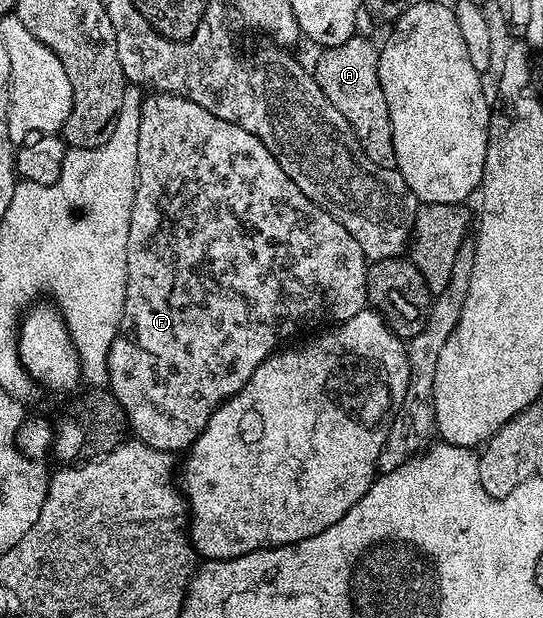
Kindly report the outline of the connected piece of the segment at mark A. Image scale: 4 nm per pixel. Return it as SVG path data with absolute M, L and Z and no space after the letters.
M356 33L345 45L324 47L315 59L313 74L321 93L333 101L333 109L349 121L361 149L373 161L373 165L394 167L393 129L389 121L389 105L385 105L385 93L379 80L379 47Z

